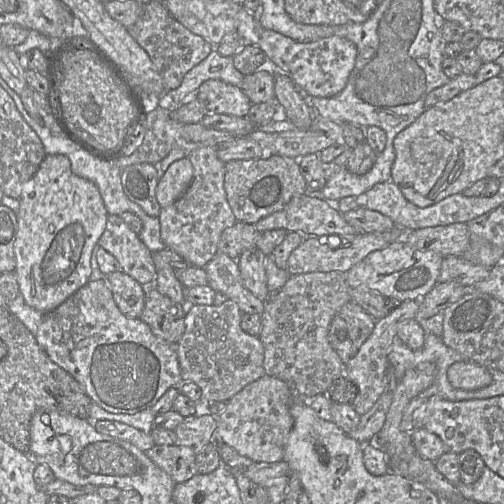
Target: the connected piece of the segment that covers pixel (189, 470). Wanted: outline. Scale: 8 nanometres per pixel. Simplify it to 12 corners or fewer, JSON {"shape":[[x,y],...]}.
{"shape":[[154,445],[147,457],[178,484],[196,475],[196,453]]}

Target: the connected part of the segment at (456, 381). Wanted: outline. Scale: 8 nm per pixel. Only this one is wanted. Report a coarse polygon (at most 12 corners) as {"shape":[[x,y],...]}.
{"shape":[[469,360],[452,364],[454,388],[479,390],[492,383],[488,367]]}

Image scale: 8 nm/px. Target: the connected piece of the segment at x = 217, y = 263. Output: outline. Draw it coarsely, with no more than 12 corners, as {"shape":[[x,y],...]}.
{"shape":[[217,253],[204,267],[207,285],[242,313],[265,302],[243,284],[237,260]]}

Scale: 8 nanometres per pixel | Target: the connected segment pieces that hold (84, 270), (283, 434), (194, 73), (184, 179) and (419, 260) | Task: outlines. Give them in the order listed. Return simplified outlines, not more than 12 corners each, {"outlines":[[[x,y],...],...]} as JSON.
{"outlines":[[[67,156],[24,184],[14,271],[46,313],[90,280],[108,213]],[[264,375],[227,401],[216,439],[254,463],[283,460],[295,396]],[[212,50],[178,88],[153,105],[175,110],[196,98],[206,80],[241,88],[233,57]],[[185,157],[173,162],[159,179],[161,208],[174,203],[193,179]],[[404,240],[369,253],[344,276],[384,298],[419,300],[443,259]]]}

